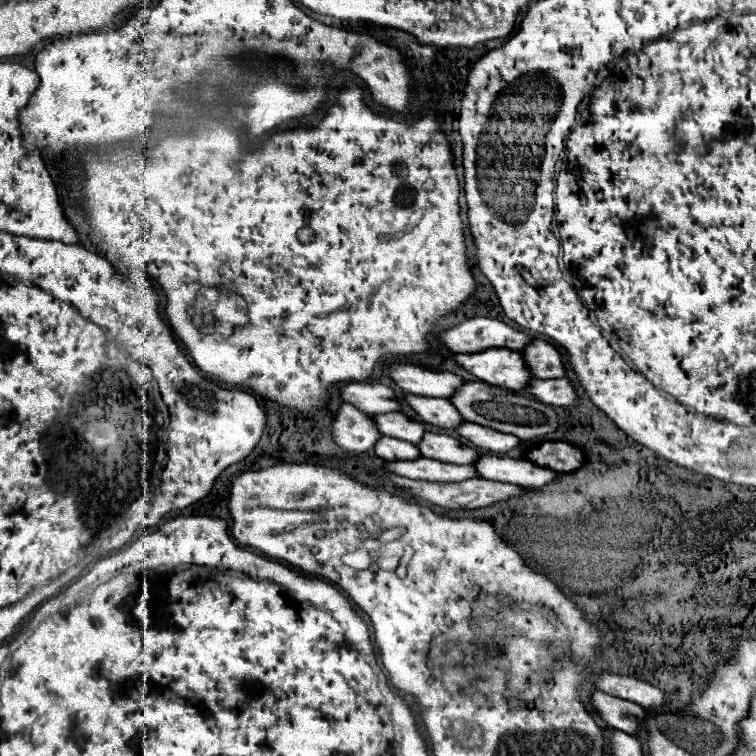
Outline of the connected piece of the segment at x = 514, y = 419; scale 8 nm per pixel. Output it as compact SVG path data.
M481 380L463 382L455 390L455 394L449 398L449 402L457 408L457 412L463 416L463 420L493 428L497 432L513 434L519 440L535 440L539 436L553 432L559 426L559 418L551 406L547 406L531 396L509 392L509 390L497 388L497 386L489 386L487 382L481 382Z

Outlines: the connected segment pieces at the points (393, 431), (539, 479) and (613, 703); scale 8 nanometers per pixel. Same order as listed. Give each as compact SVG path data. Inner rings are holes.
M387 412L387 414L375 414L371 416L375 428L383 434L383 436L391 436L391 438L399 438L411 444L417 444L423 434L425 428L421 422L407 418L401 412Z
M481 454L479 460L475 460L473 468L481 478L509 482L521 488L541 488L555 478L555 472L549 468L539 468L537 464L523 458L497 454Z
M599 690L591 694L591 704L597 710L597 714L605 720L605 724L609 724L611 728L619 728L627 734L637 734L637 722L643 722L645 716L645 710L639 704L609 696Z

